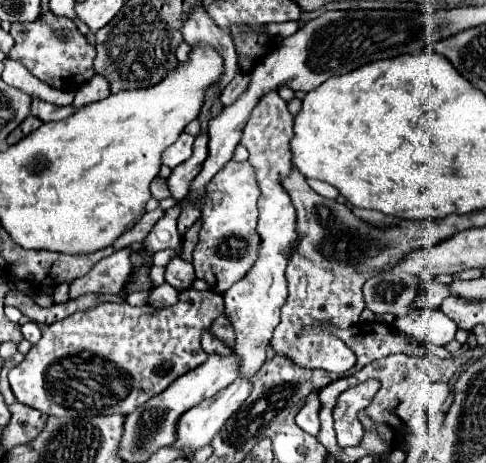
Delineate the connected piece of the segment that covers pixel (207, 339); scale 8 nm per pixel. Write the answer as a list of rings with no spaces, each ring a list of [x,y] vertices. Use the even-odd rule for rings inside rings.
[[[205,329],[205,331],[203,331],[201,343],[203,343],[203,349],[205,349],[207,353],[227,353],[227,351],[229,351],[229,347],[227,347],[221,339],[217,339],[211,329]]]

